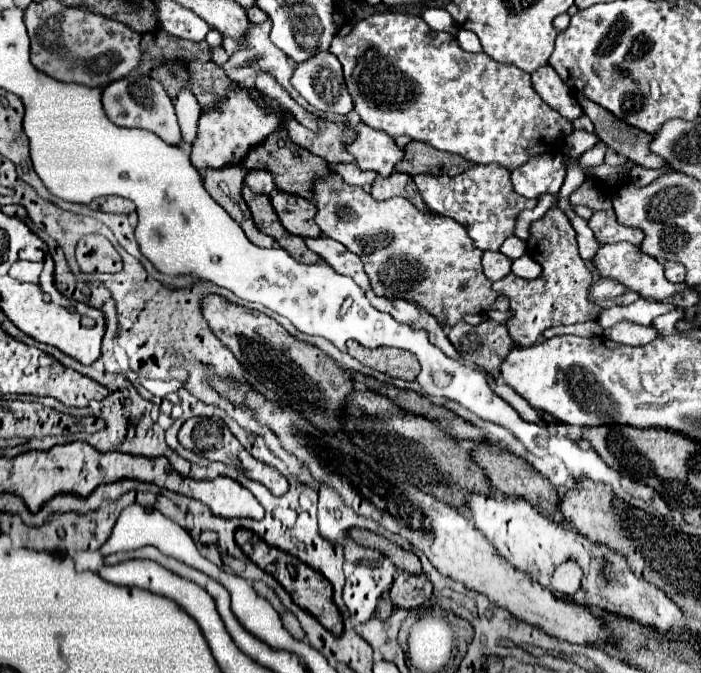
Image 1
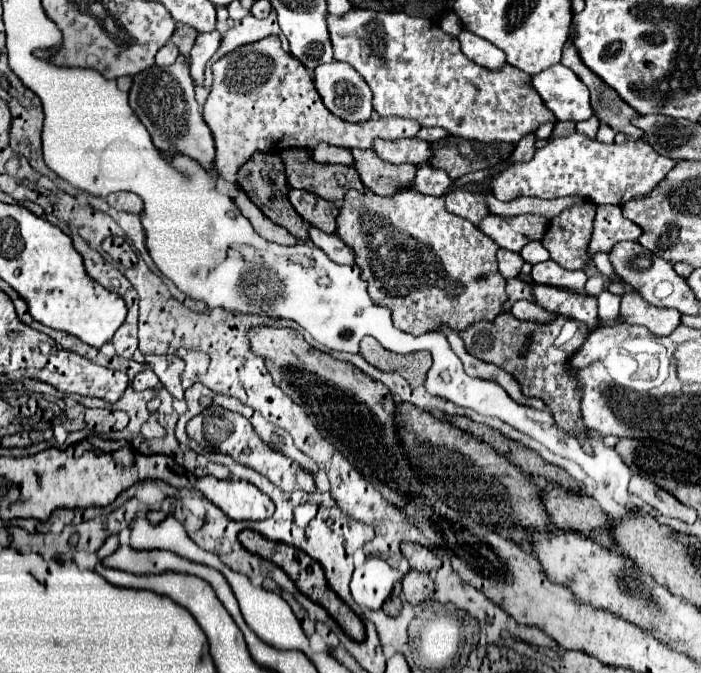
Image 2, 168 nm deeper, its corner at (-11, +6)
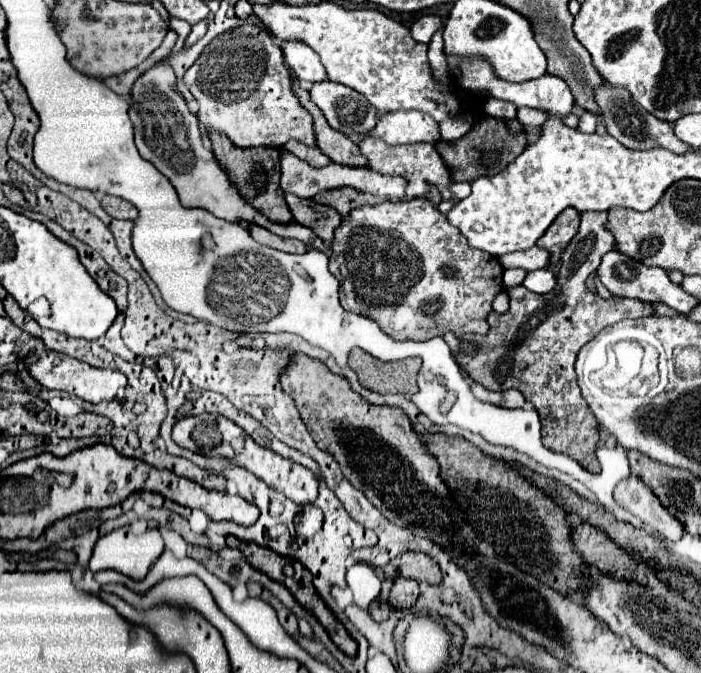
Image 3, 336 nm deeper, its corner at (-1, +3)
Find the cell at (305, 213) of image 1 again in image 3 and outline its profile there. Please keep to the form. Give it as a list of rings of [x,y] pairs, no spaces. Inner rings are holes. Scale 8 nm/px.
[[[287,195],[287,205],[297,223],[313,229],[313,233],[325,243],[333,241],[333,231],[341,225],[341,215],[335,209],[295,195]]]

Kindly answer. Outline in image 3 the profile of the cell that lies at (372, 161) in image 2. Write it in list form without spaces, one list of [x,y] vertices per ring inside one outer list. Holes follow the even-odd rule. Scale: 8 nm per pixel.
[[[293,79],[293,93],[299,97],[299,103],[313,115],[313,129],[315,129],[317,147],[321,149],[321,153],[325,153],[331,161],[341,163],[341,165],[365,167],[367,161],[359,153],[359,147],[349,137],[345,137],[343,133],[337,133],[335,129],[331,129],[327,125],[327,121],[321,115],[321,111],[317,109],[317,105],[313,105],[313,101],[309,99],[309,91],[303,89],[297,79]]]

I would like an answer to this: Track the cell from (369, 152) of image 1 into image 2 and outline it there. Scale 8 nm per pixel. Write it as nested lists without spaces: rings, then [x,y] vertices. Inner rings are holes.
[[[397,138],[397,140],[375,140],[373,150],[391,164],[425,164],[431,158],[431,148],[419,138]]]

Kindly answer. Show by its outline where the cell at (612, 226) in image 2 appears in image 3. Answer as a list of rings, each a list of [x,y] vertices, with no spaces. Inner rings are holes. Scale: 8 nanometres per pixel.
[[[581,213],[581,227],[561,255],[561,273],[557,273],[555,293],[535,295],[529,289],[513,287],[507,293],[511,293],[511,305],[517,311],[513,309],[509,315],[491,313],[489,335],[445,335],[455,361],[475,383],[487,387],[489,391],[521,391],[541,415],[543,445],[555,453],[573,457],[591,473],[601,471],[595,457],[599,425],[579,393],[573,367],[577,351],[607,325],[627,317],[637,319],[655,313],[651,303],[637,299],[621,301],[617,297],[601,299],[587,289],[585,277],[589,277],[589,273],[599,267],[601,257],[615,247],[613,235],[603,227],[605,221],[607,213]]]

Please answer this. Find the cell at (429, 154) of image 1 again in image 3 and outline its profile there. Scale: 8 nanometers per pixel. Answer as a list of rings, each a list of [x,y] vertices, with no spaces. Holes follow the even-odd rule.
[[[483,117],[465,137],[451,141],[451,143],[437,143],[437,151],[449,165],[453,181],[475,181],[483,175],[497,175],[501,173],[515,157],[519,157],[527,147],[527,133],[509,133],[505,121],[495,117]]]

